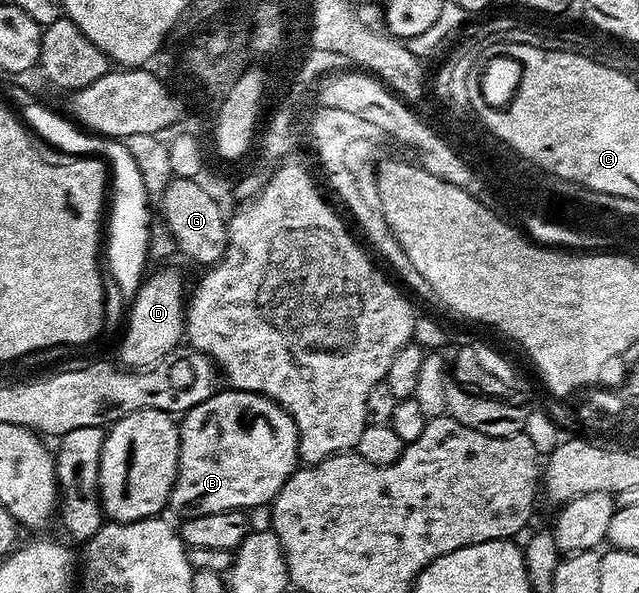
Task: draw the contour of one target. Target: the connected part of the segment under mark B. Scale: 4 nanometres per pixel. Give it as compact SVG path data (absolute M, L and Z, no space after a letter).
M219 390L207 398L207 402L199 402L199 406L180 417L179 431L181 441L177 477L169 495L168 507L174 508L181 518L250 510L260 504L268 505L299 464L297 424L274 400L254 392Z

